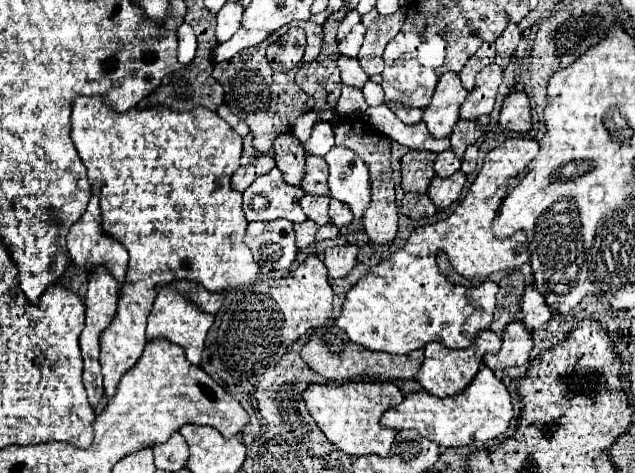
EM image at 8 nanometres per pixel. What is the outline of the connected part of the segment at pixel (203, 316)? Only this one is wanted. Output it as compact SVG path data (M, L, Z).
M168 283L160 289L160 293L154 301L154 309L148 317L148 327L146 327L146 337L148 339L156 339L156 337L164 337L172 343L178 343L184 351L190 363L200 365L202 359L202 349L204 349L204 339L208 330L212 326L215 316L202 309L198 309L198 305L194 305L192 301L184 301L186 297L182 293L178 293L178 289L174 287L174 283Z

